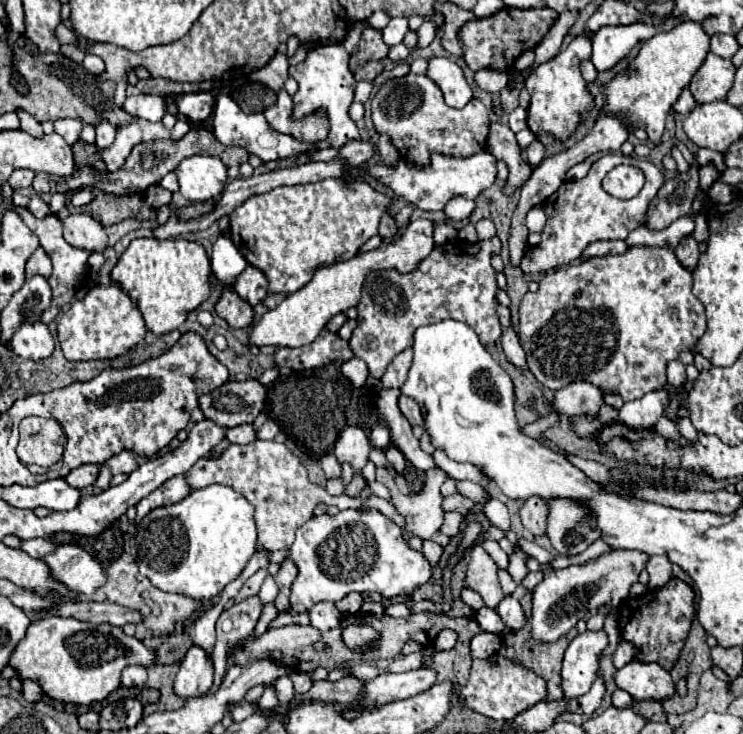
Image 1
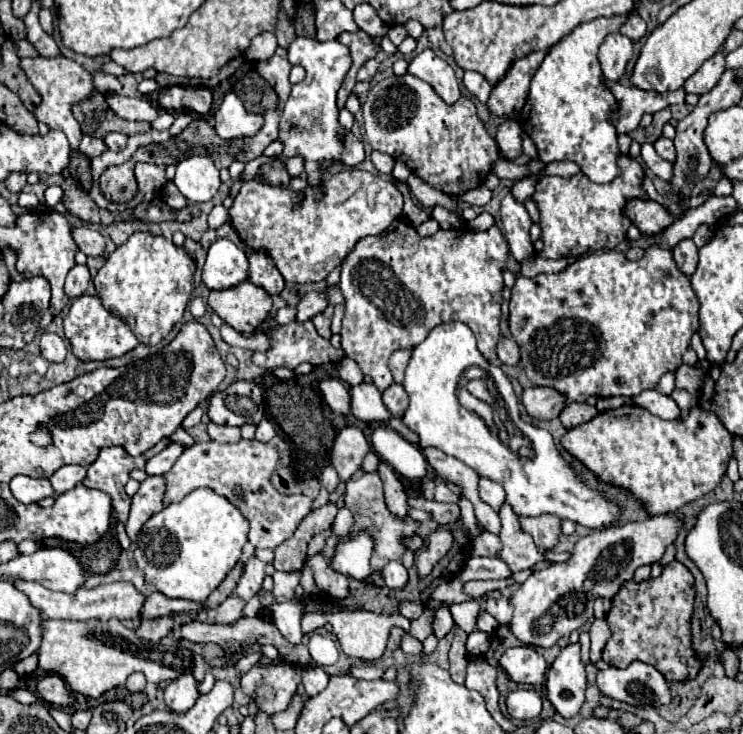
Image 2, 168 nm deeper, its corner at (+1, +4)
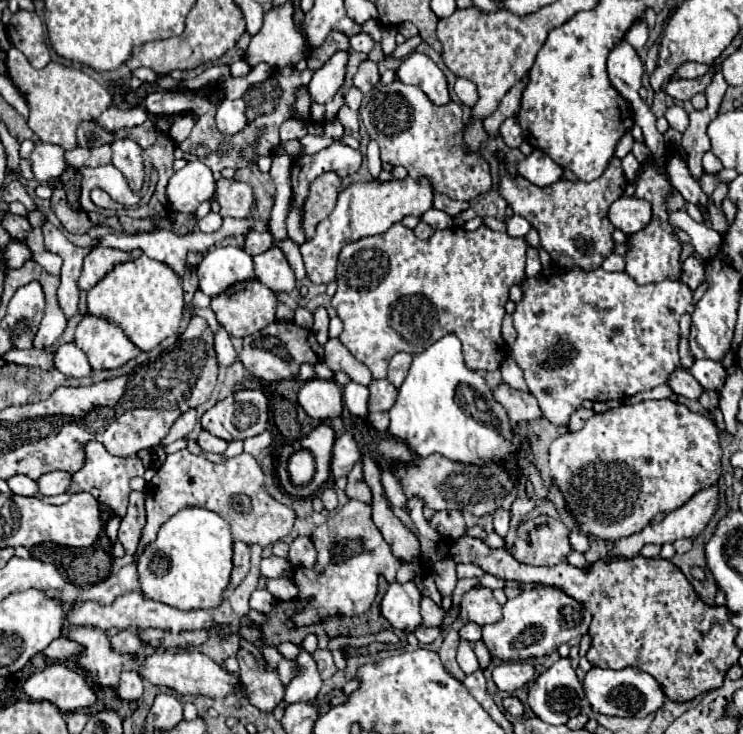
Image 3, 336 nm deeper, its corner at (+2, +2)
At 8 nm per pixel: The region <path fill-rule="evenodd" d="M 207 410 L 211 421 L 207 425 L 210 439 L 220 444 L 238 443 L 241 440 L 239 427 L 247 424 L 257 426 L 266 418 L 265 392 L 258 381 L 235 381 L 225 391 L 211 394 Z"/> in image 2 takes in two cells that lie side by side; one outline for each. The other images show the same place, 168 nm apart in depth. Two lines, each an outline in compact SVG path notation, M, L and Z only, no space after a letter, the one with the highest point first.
M235 381L225 391L211 394L207 410L216 425L257 426L267 416L265 392L258 381Z
M208 423L208 432L210 439L220 444L238 443L241 440L241 431L238 427L228 425L216 425Z

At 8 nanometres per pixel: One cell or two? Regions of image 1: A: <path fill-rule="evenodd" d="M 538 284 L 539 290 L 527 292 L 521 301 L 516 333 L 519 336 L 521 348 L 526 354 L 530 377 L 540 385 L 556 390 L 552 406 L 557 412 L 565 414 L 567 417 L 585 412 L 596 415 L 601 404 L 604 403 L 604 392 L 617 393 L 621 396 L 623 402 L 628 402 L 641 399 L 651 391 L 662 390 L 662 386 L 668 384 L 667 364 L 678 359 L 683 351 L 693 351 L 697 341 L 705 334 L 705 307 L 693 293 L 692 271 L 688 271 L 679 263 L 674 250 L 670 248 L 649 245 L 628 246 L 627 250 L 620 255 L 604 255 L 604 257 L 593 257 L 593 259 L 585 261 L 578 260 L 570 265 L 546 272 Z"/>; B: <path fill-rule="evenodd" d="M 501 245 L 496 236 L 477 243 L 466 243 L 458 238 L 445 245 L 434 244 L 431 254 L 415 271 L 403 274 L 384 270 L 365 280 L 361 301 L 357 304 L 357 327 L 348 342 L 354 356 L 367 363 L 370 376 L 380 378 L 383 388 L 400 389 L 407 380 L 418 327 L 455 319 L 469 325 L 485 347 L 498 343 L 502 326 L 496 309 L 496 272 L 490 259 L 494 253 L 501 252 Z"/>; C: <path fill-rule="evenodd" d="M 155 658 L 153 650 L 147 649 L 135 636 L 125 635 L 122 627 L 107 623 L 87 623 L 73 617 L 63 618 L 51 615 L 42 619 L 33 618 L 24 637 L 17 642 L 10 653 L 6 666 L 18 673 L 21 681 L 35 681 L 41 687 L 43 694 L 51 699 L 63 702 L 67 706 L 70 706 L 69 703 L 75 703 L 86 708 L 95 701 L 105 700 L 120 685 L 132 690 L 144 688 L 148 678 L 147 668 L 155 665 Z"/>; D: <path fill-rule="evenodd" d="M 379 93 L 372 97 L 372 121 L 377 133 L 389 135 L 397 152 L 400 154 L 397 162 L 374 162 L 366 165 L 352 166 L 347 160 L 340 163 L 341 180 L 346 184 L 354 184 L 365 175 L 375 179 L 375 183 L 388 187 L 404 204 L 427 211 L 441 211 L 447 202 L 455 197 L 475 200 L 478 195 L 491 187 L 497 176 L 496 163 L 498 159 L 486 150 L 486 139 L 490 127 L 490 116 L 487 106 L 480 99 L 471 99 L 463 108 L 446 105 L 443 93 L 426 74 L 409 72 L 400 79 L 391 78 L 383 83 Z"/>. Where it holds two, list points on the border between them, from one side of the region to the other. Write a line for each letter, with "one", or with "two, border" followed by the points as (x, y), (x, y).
A: two, border (556, 390), (574, 380), (588, 380), (603, 392)
B: two, border (411, 347), (409, 346), (401, 350), (386, 366), (380, 378)
C: two, border (146, 668), (142, 664), (129, 664), (125, 666), (120, 673), (120, 684)
D: two, border (485, 150), (469, 156), (454, 156), (433, 151), (424, 164), (400, 158)

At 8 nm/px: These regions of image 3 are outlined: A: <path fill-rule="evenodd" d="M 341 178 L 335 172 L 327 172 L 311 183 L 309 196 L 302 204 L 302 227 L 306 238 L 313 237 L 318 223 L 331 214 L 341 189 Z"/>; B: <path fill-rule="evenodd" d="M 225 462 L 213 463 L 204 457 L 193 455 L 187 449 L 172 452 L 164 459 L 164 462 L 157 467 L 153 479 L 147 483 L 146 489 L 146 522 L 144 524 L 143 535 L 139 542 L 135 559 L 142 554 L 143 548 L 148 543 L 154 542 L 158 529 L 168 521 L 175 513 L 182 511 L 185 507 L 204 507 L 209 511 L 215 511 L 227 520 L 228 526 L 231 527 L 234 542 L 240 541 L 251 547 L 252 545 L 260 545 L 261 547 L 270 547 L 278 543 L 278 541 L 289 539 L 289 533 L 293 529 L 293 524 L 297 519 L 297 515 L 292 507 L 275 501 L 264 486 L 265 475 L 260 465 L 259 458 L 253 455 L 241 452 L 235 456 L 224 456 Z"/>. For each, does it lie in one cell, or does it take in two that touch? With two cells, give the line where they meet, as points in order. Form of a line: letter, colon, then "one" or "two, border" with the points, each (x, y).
A: one
B: one

